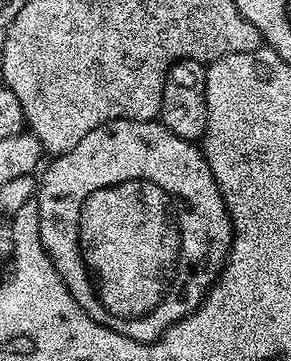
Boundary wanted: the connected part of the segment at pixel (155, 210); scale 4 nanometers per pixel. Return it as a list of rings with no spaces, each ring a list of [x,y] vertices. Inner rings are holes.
[[[117,118],[111,122],[100,124],[100,128],[92,128],[84,140],[76,144],[67,154],[57,155],[54,162],[46,171],[40,174],[40,181],[36,186],[36,201],[40,216],[40,240],[52,260],[58,275],[64,280],[68,292],[100,324],[104,324],[112,332],[120,336],[128,336],[137,342],[155,342],[162,333],[172,324],[188,317],[202,303],[210,287],[218,280],[226,258],[230,255],[230,239],[232,227],[230,213],[222,202],[222,193],[218,191],[216,180],[206,163],[206,155],[195,143],[176,136],[161,121],[151,120],[137,122],[131,118]]]

